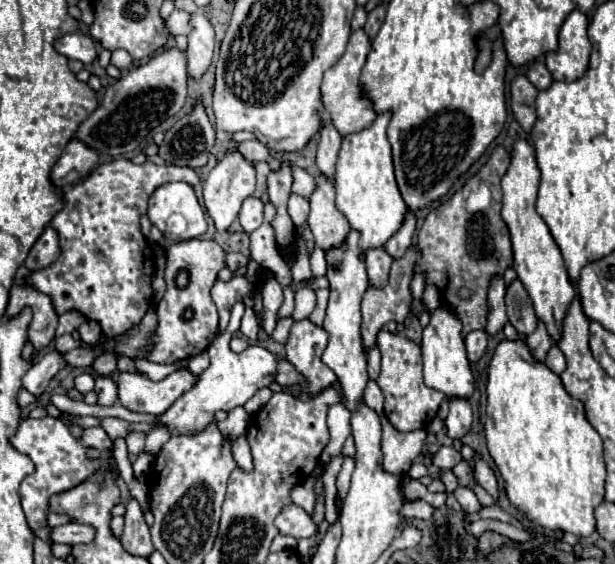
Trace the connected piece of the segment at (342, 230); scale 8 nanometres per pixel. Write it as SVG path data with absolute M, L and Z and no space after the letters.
M316 176L318 188L310 198L310 214L308 224L314 234L316 246L324 252L332 248L340 248L350 232L348 220L334 204L334 184L328 182L324 176Z

